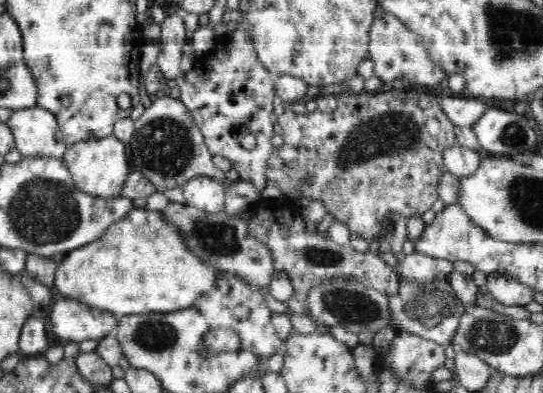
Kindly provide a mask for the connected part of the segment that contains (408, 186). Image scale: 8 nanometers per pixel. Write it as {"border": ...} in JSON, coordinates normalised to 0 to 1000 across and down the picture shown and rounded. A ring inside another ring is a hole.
{"border":[[[722,229],[713,237],[678,237],[669,232],[659,242],[645,242],[630,234],[617,244],[621,252],[621,275],[608,288],[595,288],[582,277],[578,288],[564,285],[558,293],[545,293],[534,280],[508,298],[508,310],[519,328],[519,351],[523,354],[517,372],[503,377],[503,387],[495,394],[492,420],[492,466],[501,473],[512,473],[523,504],[538,501],[538,494],[549,494],[552,504],[571,504],[575,509],[589,509],[600,527],[602,542],[608,542],[622,567],[634,567],[645,588],[648,606],[665,603],[681,623],[689,626],[702,618],[700,593],[703,593],[703,565],[716,542],[737,542],[744,557],[755,552],[781,552],[785,542],[794,542],[796,522],[808,506],[807,461],[814,455],[814,445],[823,438],[821,422],[814,405],[818,379],[842,369],[842,344],[838,341],[838,316],[818,290],[812,272],[812,249],[788,237],[766,237],[766,232],[751,229],[748,234]]]}

